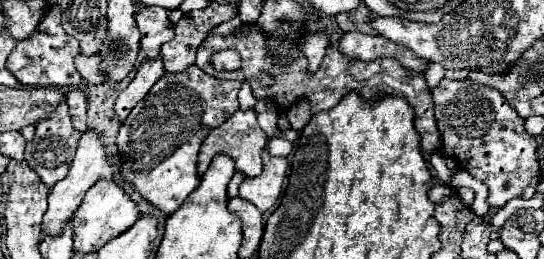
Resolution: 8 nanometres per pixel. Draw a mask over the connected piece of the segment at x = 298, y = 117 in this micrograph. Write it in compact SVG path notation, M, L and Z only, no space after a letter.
M304 100L302 104L290 108L290 112L286 114L286 118L290 120L290 126L292 126L294 130L302 130L302 128L308 124L308 120L310 120L310 108L308 108L308 102Z

